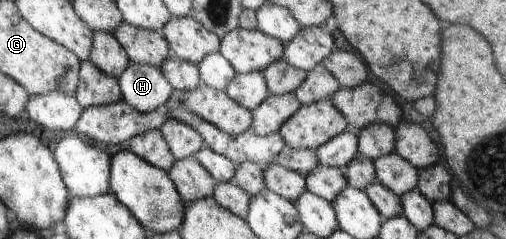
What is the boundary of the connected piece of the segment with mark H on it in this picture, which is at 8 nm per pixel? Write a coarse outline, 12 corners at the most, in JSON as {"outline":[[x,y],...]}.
{"outline":[[130,62],[118,79],[123,100],[141,113],[174,90],[161,69]]}

